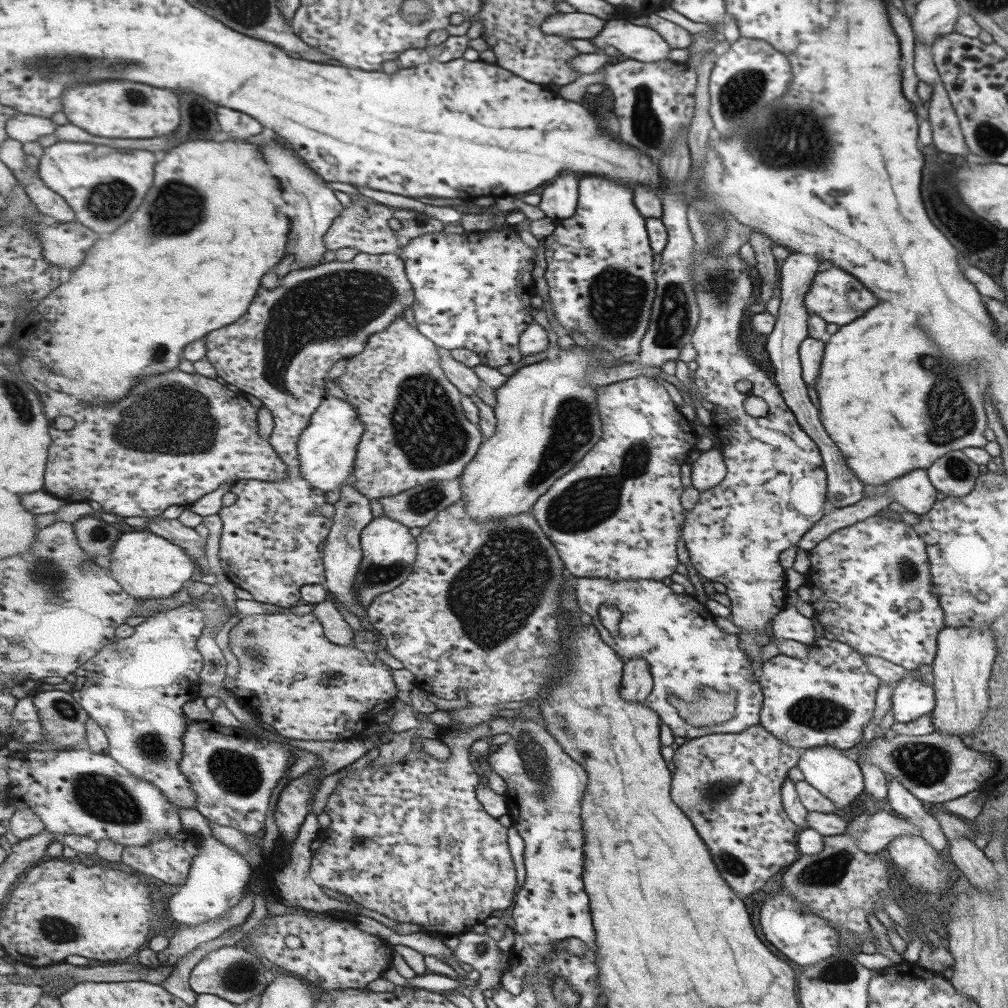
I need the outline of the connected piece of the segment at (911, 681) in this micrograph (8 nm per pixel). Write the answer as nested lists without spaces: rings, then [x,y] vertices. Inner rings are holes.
[[[907,673],[892,688],[890,710],[893,712],[894,722],[907,723],[929,715],[934,704],[932,685],[923,684],[919,677],[911,673]]]

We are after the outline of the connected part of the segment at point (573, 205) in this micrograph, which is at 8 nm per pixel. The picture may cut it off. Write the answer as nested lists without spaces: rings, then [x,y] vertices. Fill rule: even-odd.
[[[563,172],[553,186],[543,190],[543,200],[539,209],[546,217],[554,220],[575,216],[579,203],[579,174]]]

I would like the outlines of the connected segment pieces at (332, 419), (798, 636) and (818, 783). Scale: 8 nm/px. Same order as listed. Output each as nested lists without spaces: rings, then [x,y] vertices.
[[[327,396],[322,406],[315,411],[310,426],[303,431],[300,438],[299,454],[302,458],[303,478],[313,486],[333,496],[339,488],[350,482],[355,472],[357,448],[360,447],[365,434],[365,423],[360,419],[354,404],[341,400],[337,396]]]
[[[795,605],[784,608],[774,616],[773,631],[776,640],[795,640],[810,645],[814,642],[812,619],[805,618]]]
[[[831,746],[814,747],[803,750],[798,768],[804,776],[803,780],[818,790],[825,798],[836,806],[839,811],[861,794],[865,779],[862,776],[861,765],[849,757],[843,756],[841,749]]]

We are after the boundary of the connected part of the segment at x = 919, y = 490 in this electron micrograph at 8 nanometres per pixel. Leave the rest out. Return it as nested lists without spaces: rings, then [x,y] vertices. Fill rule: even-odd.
[[[915,469],[907,475],[901,475],[883,488],[883,492],[888,494],[893,502],[901,504],[907,512],[916,515],[925,514],[936,501],[936,491],[929,483],[926,469]]]

